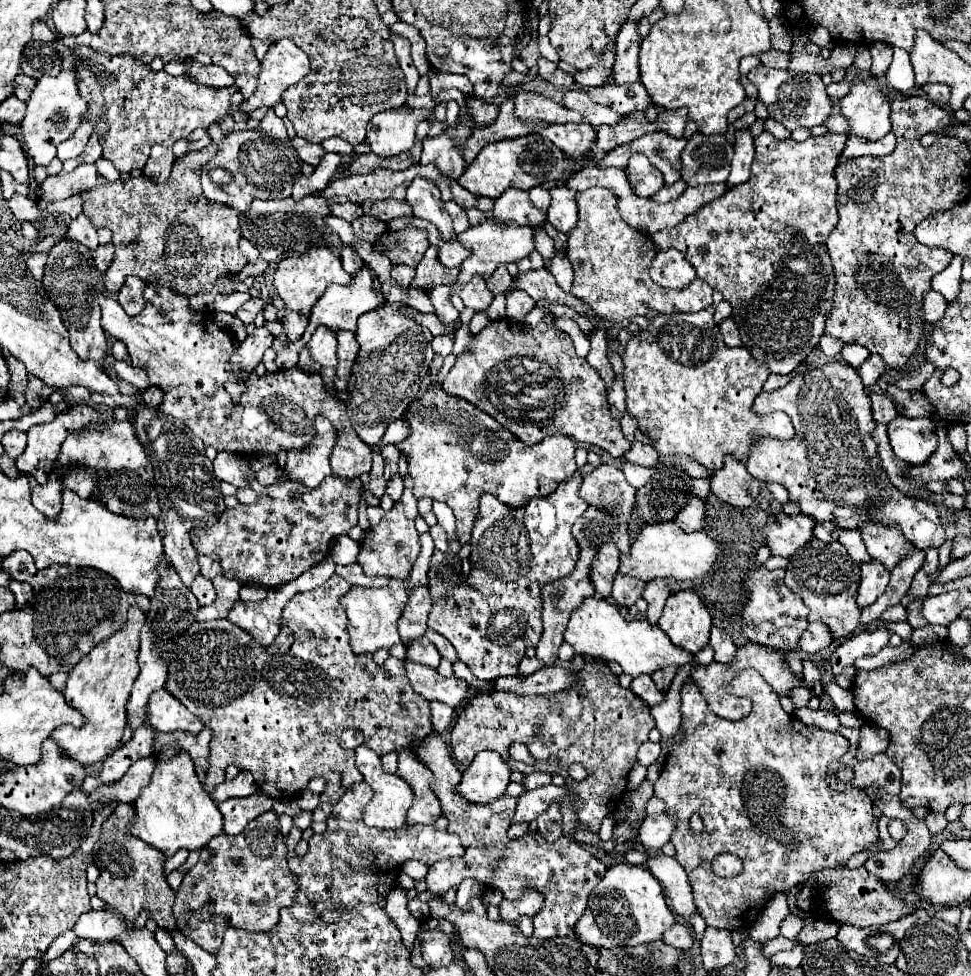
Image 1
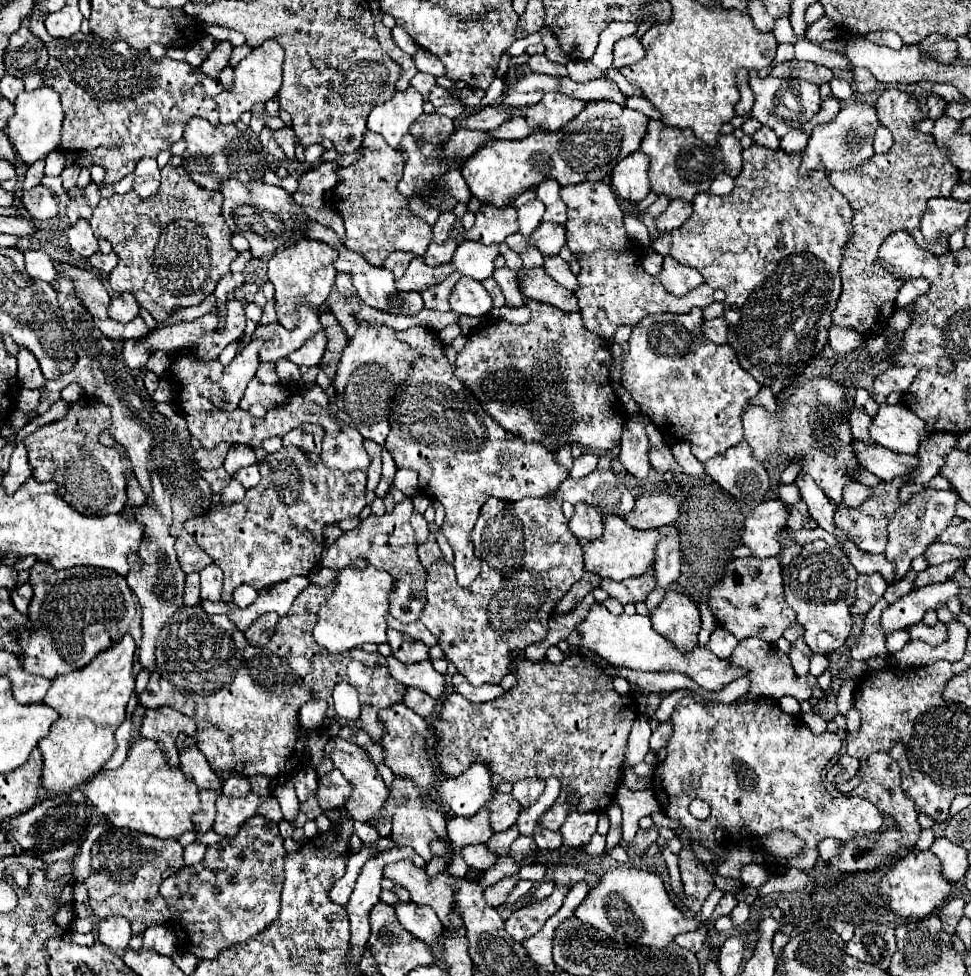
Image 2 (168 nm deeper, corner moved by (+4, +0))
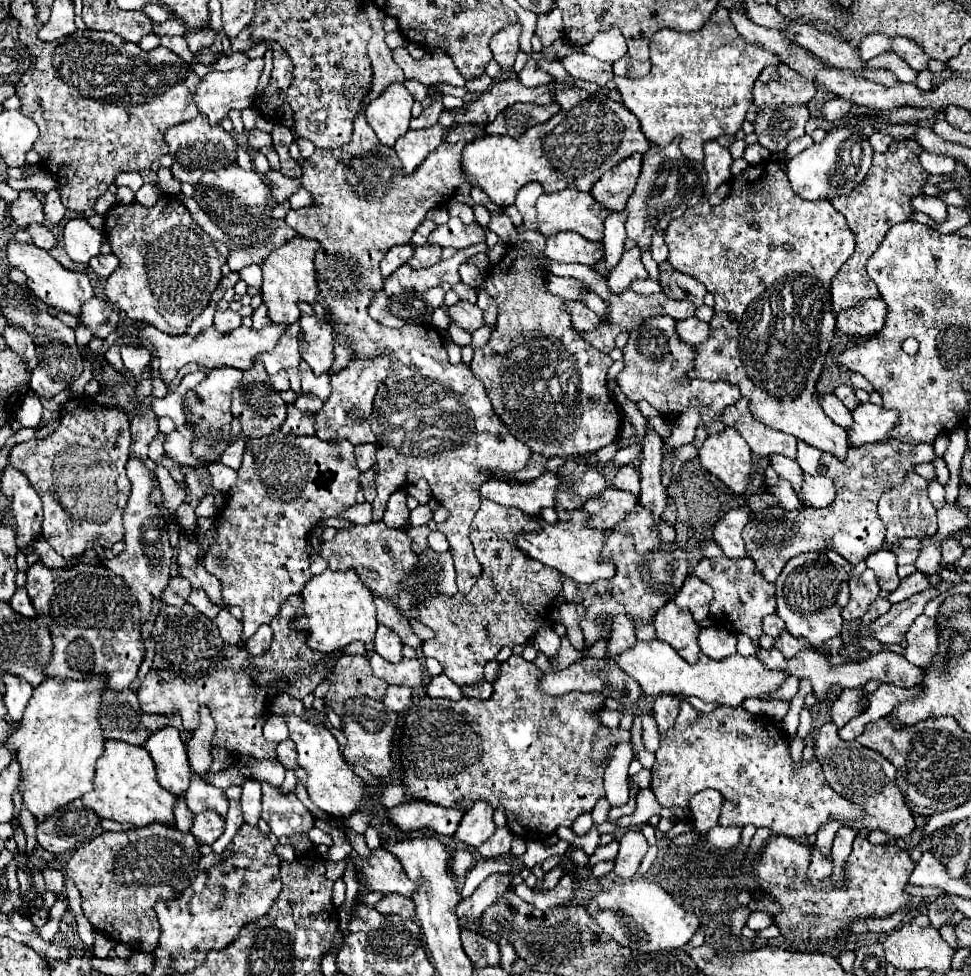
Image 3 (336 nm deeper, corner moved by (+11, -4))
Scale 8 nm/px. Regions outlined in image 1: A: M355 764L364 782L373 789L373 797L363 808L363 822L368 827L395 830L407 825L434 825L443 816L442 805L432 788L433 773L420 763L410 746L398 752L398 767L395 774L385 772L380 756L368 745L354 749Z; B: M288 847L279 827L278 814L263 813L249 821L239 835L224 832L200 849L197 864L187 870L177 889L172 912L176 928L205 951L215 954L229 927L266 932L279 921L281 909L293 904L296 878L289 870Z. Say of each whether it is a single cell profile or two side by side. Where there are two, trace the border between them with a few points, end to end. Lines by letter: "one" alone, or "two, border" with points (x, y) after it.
A: two, border (395, 774), (412, 790), (412, 801), (405, 813), (406, 823)
B: one

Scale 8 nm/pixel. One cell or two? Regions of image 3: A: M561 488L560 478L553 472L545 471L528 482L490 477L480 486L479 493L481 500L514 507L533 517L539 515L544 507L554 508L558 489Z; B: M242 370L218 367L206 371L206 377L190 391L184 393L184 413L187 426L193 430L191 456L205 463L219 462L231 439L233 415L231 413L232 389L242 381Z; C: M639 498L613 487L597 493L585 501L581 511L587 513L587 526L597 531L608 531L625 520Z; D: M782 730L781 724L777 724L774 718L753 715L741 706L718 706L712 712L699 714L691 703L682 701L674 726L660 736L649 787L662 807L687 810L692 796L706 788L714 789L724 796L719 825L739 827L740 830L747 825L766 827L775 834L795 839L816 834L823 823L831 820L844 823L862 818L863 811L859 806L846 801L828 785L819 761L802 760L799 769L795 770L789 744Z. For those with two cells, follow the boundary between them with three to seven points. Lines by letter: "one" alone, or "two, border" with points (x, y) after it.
A: one
B: one
C: one
D: one

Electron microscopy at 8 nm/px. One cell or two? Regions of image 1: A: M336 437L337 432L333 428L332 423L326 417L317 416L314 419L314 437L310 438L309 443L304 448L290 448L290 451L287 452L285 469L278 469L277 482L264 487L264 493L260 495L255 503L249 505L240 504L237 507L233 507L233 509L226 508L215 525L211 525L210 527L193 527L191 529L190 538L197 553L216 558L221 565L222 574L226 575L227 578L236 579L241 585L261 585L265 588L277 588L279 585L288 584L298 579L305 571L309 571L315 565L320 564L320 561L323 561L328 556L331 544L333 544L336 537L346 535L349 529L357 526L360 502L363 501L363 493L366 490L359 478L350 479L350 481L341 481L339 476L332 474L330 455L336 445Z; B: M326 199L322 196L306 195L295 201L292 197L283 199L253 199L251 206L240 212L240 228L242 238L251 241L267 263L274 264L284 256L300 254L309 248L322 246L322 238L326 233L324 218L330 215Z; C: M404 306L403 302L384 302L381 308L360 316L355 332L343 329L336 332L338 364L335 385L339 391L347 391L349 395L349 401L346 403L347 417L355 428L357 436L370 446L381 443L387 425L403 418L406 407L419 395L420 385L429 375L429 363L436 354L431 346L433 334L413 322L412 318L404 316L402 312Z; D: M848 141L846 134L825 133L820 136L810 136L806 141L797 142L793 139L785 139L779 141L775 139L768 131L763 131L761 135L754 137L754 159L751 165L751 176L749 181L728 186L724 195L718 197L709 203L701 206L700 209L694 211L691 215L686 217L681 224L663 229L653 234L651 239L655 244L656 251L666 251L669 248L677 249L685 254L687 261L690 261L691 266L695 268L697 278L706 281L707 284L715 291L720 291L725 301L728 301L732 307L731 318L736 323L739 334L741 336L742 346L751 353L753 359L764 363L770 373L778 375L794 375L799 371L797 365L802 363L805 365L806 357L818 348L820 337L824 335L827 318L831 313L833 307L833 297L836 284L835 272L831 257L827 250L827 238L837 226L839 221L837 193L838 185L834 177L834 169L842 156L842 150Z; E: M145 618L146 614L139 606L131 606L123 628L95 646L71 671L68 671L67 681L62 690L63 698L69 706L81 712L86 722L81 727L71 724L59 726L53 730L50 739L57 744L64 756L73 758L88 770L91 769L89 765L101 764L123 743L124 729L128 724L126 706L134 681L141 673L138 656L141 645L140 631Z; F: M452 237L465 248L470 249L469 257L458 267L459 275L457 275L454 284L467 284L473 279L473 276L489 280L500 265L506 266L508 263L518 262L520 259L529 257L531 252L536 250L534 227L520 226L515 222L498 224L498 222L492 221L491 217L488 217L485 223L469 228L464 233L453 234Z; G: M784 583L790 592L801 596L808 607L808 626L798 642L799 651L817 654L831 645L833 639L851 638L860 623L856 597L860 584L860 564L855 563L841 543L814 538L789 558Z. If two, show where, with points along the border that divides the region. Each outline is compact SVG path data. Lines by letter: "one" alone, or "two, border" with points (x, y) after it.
A: two, border (284, 470), (291, 479), (303, 483), (310, 488), (315, 487), (329, 473), (331, 474)
B: one
C: two, border (354, 332), (358, 350), (350, 366), (346, 389)
D: one
E: one
F: one
G: two, border (808, 622), (819, 620), (834, 638)

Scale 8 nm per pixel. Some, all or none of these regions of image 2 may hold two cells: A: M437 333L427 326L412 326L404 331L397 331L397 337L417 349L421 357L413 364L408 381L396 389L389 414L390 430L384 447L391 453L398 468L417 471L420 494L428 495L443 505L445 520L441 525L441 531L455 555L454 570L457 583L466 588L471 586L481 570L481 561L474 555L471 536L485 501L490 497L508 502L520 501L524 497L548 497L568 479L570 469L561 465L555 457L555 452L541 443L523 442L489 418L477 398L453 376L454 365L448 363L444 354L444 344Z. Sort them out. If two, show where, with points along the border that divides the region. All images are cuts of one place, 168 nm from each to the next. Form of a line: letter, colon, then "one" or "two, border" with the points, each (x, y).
A: one

